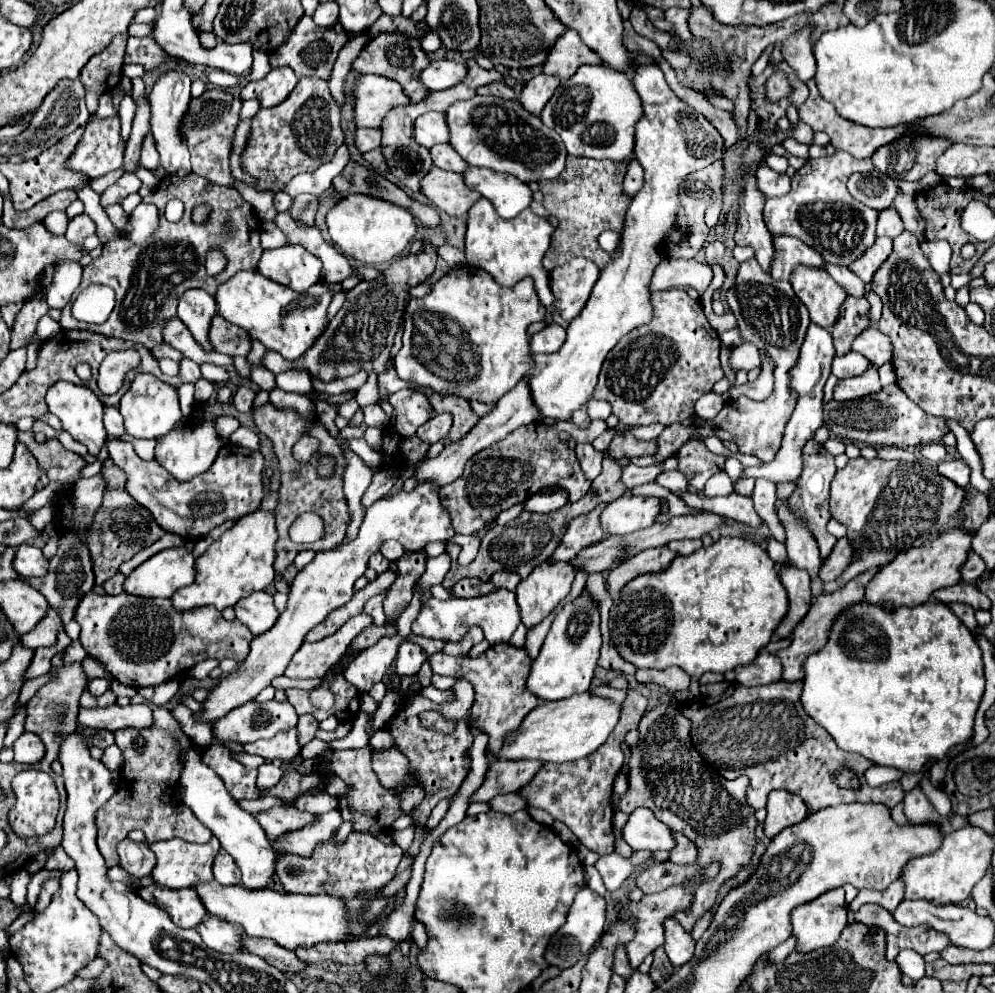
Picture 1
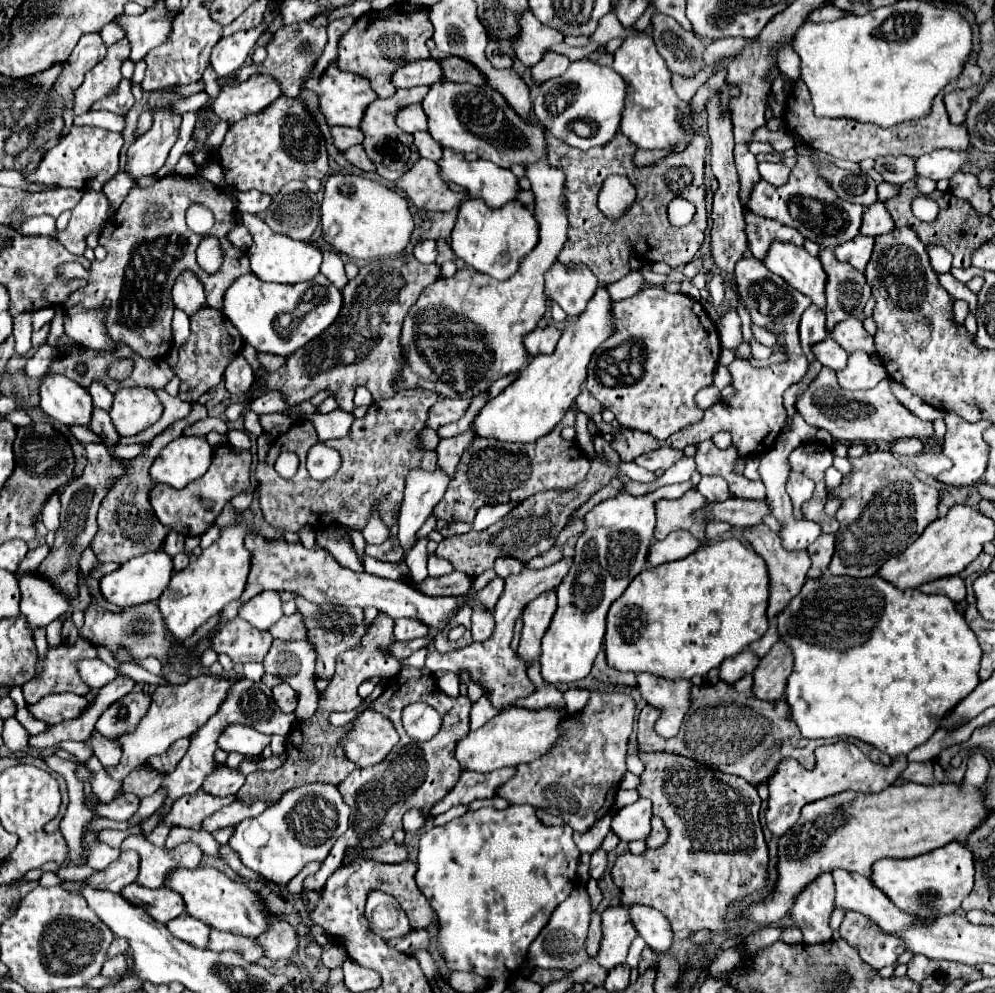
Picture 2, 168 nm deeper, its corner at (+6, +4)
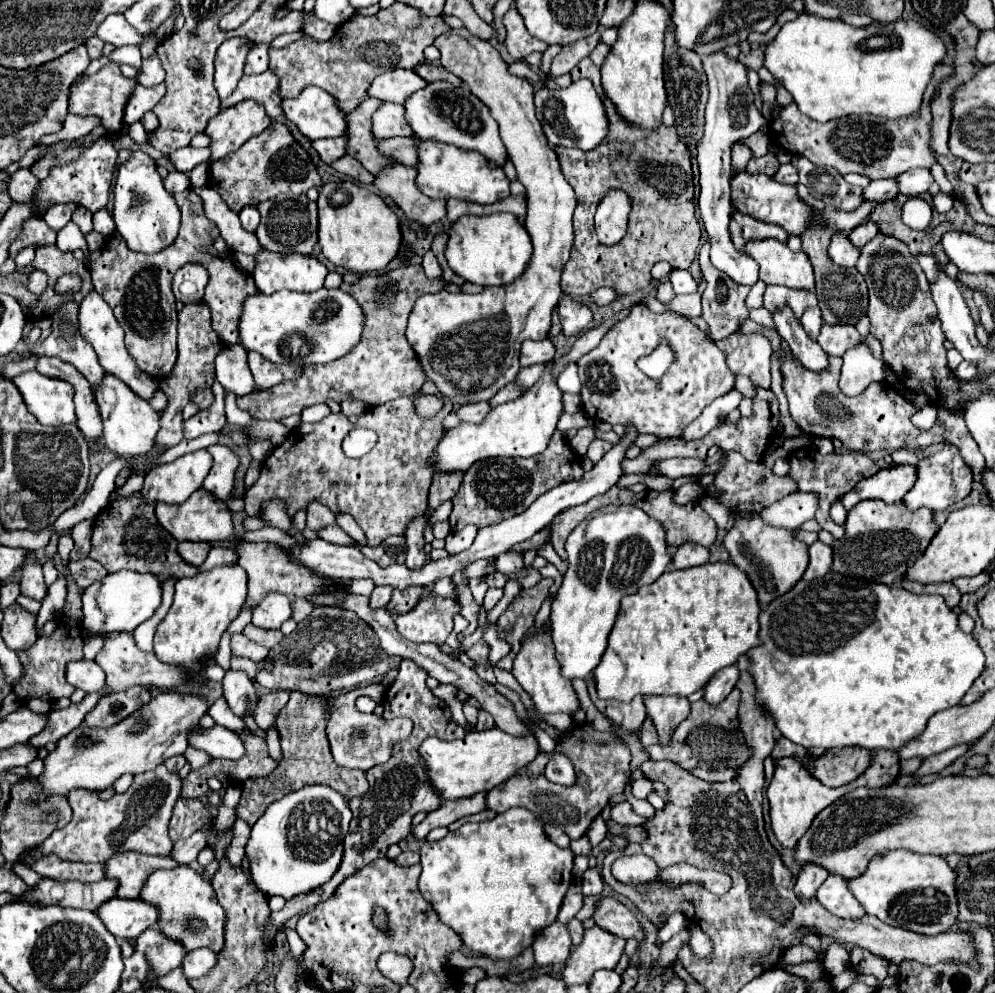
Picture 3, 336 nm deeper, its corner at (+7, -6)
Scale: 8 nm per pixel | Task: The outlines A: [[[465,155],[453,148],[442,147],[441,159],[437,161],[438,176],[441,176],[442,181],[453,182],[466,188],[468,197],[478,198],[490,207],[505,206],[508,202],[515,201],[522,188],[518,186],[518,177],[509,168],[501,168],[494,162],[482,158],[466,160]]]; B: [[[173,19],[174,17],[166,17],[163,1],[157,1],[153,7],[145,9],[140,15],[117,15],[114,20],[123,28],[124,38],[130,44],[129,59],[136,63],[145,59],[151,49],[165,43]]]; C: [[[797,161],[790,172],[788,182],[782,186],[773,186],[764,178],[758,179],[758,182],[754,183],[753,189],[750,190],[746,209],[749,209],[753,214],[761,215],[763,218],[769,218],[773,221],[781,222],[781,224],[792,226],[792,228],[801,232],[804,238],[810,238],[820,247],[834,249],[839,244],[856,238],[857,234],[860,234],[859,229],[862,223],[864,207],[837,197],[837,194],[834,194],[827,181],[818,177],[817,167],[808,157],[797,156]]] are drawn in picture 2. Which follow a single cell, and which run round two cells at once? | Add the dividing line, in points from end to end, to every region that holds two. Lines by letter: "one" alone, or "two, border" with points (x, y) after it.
A: one
B: one
C: one

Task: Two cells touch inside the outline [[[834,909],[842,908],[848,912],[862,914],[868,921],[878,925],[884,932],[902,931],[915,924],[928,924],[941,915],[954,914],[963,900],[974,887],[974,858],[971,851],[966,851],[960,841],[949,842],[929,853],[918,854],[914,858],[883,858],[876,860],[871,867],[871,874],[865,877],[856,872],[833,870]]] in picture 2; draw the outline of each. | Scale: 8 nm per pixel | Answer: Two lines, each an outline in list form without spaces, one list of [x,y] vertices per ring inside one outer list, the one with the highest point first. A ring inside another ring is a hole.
[[[960,841],[949,842],[914,858],[883,858],[871,867],[868,880],[902,913],[918,918],[954,914],[974,887],[974,858]]]
[[[833,870],[831,872],[834,883],[834,909],[842,908],[848,912],[862,914],[867,917],[868,921],[878,925],[884,932],[892,933],[894,931],[902,931],[903,928],[914,927],[915,924],[928,924],[934,920],[933,918],[918,918],[902,913],[894,906],[891,901],[882,894],[881,890],[876,889],[875,885],[865,877],[856,872],[846,872],[845,870]]]

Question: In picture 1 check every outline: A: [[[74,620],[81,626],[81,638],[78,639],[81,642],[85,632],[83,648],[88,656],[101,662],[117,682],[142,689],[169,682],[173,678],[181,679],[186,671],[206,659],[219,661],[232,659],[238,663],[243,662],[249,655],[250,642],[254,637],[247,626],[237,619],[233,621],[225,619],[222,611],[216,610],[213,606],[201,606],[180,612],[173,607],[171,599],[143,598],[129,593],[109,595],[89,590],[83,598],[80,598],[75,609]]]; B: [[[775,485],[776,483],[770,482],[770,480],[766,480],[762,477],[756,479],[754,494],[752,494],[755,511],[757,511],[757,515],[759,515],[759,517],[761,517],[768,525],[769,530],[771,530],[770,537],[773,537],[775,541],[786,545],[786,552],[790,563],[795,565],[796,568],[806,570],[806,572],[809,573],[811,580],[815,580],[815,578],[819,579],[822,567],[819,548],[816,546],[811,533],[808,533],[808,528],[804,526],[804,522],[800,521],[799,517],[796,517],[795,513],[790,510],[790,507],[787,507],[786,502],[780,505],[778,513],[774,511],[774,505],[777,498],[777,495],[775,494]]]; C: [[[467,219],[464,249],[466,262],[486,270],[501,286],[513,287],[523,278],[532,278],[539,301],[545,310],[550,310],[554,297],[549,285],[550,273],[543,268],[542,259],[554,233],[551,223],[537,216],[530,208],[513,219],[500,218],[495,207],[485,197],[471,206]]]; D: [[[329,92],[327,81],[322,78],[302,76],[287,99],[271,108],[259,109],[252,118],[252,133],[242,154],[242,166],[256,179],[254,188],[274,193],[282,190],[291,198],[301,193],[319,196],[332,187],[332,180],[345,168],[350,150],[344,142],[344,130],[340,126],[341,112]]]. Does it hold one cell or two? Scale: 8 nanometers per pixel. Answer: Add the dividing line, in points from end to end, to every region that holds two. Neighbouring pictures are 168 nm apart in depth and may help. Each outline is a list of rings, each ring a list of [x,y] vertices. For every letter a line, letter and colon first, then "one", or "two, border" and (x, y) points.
A: one
B: two, border (778, 513), (777, 516), (784, 528), (786, 544)
C: one
D: two, border (343, 142), (328, 161), (313, 171), (295, 175), (282, 189)

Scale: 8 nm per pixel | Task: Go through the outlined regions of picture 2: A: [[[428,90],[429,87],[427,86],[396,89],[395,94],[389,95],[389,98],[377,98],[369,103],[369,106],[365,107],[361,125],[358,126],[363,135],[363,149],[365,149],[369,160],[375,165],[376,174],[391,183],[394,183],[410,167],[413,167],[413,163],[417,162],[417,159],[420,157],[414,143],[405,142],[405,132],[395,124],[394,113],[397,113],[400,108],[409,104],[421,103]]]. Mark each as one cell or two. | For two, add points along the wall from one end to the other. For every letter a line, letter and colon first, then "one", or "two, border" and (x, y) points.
A: one

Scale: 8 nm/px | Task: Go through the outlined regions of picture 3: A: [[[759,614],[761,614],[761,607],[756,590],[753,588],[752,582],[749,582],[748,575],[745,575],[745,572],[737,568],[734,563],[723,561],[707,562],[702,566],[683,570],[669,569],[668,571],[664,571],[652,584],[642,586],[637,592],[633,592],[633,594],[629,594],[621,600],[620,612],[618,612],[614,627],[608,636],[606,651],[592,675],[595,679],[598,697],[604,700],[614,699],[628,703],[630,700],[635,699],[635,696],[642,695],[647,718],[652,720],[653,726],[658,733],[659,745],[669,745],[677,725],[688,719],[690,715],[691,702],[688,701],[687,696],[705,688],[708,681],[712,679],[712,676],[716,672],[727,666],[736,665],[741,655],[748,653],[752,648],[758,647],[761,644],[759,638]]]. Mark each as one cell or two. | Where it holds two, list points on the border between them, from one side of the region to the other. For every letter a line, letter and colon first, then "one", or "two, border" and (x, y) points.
A: two, border (643, 697), (649, 694), (673, 694), (686, 697)

